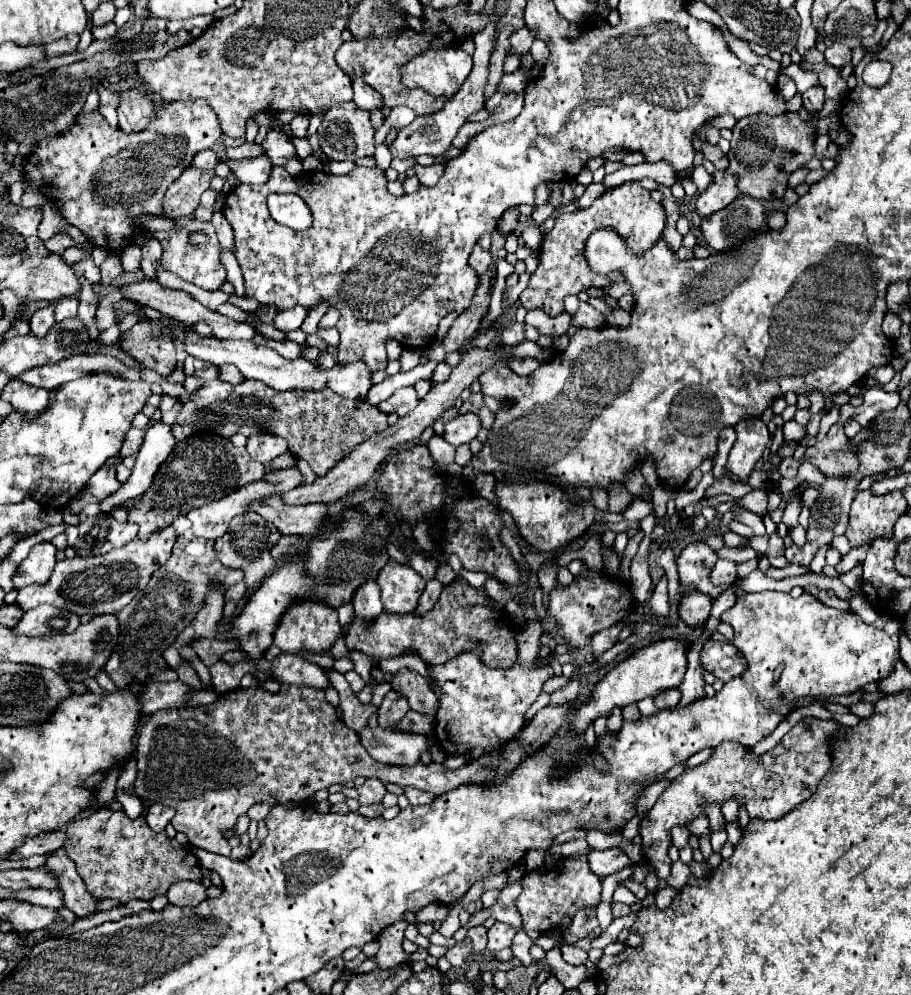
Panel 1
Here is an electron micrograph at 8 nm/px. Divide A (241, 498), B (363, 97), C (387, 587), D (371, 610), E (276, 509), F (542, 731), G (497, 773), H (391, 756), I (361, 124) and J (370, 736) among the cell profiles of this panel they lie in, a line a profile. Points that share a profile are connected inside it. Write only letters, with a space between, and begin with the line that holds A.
A
B
C
D
E
F G
H J
I

